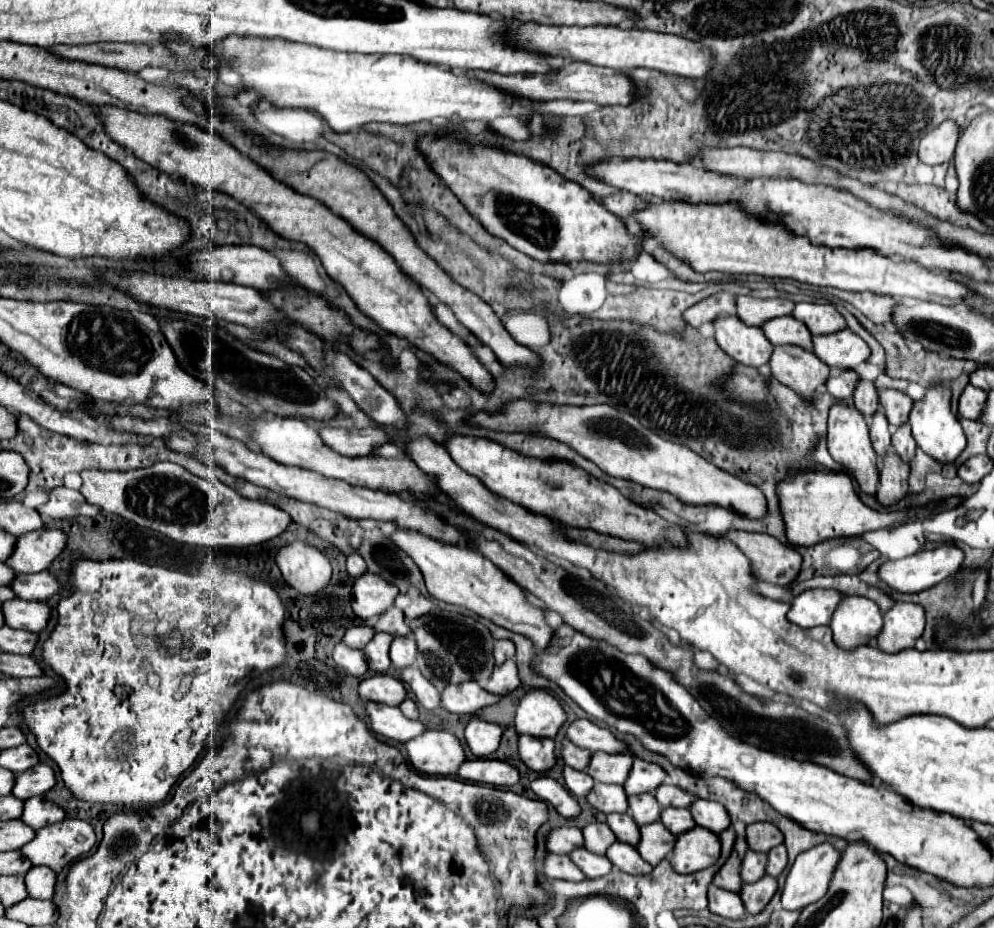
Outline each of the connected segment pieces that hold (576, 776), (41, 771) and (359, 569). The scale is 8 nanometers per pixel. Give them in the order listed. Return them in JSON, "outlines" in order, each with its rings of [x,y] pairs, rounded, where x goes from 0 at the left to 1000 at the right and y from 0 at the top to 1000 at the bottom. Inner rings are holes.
{"outlines":[[[[567,827],[565,831],[567,835],[567,842],[569,842],[569,848],[579,857],[579,859],[588,859],[596,846],[598,846],[598,839],[592,837],[588,831],[581,831],[581,829],[575,829],[575,827]]],[[[38,822],[36,827],[32,827],[32,829],[16,835],[16,844],[14,844],[12,857],[16,861],[24,863],[24,861],[30,861],[34,857],[46,855],[48,850],[54,848],[54,844],[56,844],[56,839],[54,839],[52,827],[48,827],[44,822]]],[[[360,596],[350,598],[348,611],[350,611],[350,617],[352,617],[354,622],[360,622],[360,620],[364,620],[364,617],[368,615],[368,607],[366,607],[366,602],[364,602]]]]}

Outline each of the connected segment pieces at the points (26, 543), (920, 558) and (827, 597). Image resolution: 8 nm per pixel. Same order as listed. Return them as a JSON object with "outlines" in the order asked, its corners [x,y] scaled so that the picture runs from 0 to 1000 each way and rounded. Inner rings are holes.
{"outlines":[[[[36,570],[16,579],[14,596],[4,605],[16,617],[38,617],[44,615],[52,602],[64,592],[66,577],[60,570]]],[[[950,587],[944,592],[930,592],[926,596],[920,596],[915,600],[903,602],[903,605],[887,607],[883,613],[883,624],[889,626],[895,635],[899,635],[903,639],[924,639],[924,637],[930,637],[930,635],[950,626],[954,620],[962,617],[968,611],[968,605],[970,605],[970,596],[958,587]]],[[[815,635],[805,641],[799,641],[795,648],[793,669],[811,678],[833,673],[835,661],[839,658],[839,652],[843,652],[843,643],[843,637],[833,635]]]]}

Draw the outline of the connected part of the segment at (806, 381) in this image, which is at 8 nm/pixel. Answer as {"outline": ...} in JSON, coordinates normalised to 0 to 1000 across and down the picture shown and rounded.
{"outline":[[[783,372],[773,389],[775,402],[787,415],[799,419],[807,428],[815,426],[829,415],[835,398],[831,391],[823,389],[817,378],[801,372]]]}

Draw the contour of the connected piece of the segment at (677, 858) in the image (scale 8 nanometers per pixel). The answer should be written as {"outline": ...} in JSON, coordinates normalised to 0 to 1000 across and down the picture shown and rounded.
{"outline":[[[708,891],[692,893],[680,900],[674,932],[682,941],[698,941],[714,934],[724,921],[724,904]]]}

